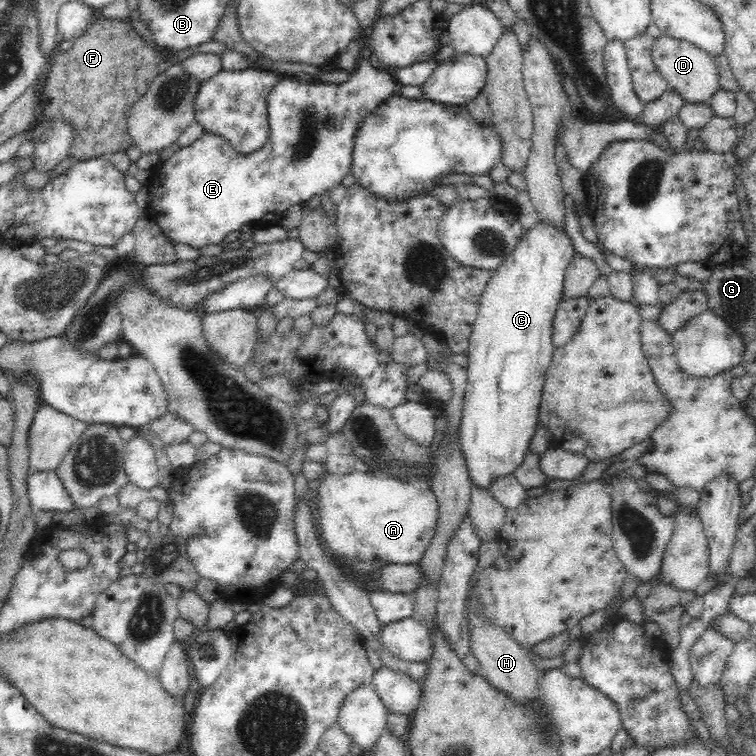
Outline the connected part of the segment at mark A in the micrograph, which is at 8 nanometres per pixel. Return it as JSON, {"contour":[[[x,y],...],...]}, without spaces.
{"contour":[[[358,468],[354,472],[339,476],[325,473],[324,480],[316,491],[319,519],[318,535],[329,554],[346,556],[362,561],[380,560],[384,564],[412,564],[418,562],[432,538],[438,520],[438,499],[430,486],[410,481],[403,481],[390,475],[370,473]]]}

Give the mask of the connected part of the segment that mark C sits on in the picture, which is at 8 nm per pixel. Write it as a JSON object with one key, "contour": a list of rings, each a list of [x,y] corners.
{"contour":[[[542,223],[522,233],[514,250],[506,255],[482,293],[476,321],[469,339],[468,385],[463,396],[459,437],[472,484],[487,489],[498,477],[514,472],[529,451],[538,425],[545,377],[555,350],[553,321],[562,300],[566,270],[576,251],[564,227]]]}

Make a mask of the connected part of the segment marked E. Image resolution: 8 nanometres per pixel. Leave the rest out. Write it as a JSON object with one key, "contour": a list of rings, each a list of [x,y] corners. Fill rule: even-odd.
{"contour":[[[358,57],[355,67],[350,71],[350,75],[346,82],[339,84],[336,83],[322,83],[322,82],[300,82],[296,78],[282,78],[272,87],[271,93],[267,99],[267,112],[268,122],[270,127],[270,136],[258,150],[248,154],[242,154],[236,151],[234,147],[222,136],[204,132],[196,141],[192,142],[189,146],[180,147],[176,150],[170,158],[165,161],[159,162],[158,165],[149,171],[149,177],[146,181],[146,188],[151,196],[150,201],[150,217],[160,227],[160,230],[164,233],[166,238],[170,239],[173,244],[186,244],[192,246],[192,248],[204,248],[204,246],[210,246],[210,244],[220,244],[223,242],[224,237],[234,230],[240,230],[244,224],[249,224],[255,220],[262,220],[268,222],[268,220],[274,220],[276,217],[280,217],[284,214],[290,206],[299,204],[300,202],[307,202],[314,195],[321,195],[325,190],[331,191],[341,184],[342,179],[351,172],[352,166],[352,147],[353,138],[356,130],[358,130],[359,124],[362,119],[365,119],[370,113],[374,112],[376,108],[379,108],[380,104],[386,102],[386,98],[396,94],[396,88],[398,88],[398,82],[393,77],[392,71],[378,69],[364,57]]]}

